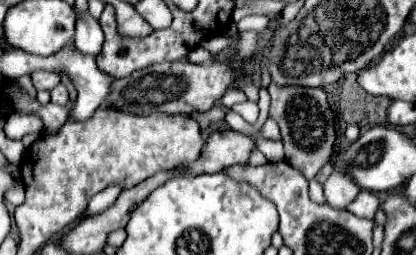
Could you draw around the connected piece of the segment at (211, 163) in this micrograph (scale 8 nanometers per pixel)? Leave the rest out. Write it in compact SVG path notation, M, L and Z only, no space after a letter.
M226 129L220 133L212 133L206 143L206 151L202 151L198 161L184 167L192 175L216 173L230 165L248 163L254 149L256 149L256 141L252 137L236 133L234 129Z

